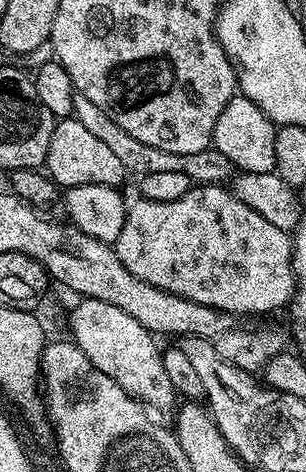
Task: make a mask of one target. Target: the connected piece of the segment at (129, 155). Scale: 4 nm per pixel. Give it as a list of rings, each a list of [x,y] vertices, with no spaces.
[[[74,94],[73,115],[99,141],[105,142],[106,146],[110,147],[115,157],[123,162],[126,172],[130,174],[135,173],[136,176],[140,177],[147,173],[184,173],[190,181],[199,185],[223,185],[230,182],[237,173],[234,163],[214,147],[199,150],[198,153],[177,154],[168,153],[167,150],[163,149],[156,149],[153,145],[146,145],[136,140],[125,129],[119,128],[119,125],[116,125],[115,121],[110,119],[107,113],[100,109],[99,105],[95,105],[93,101],[88,100],[87,96],[83,94]]]

